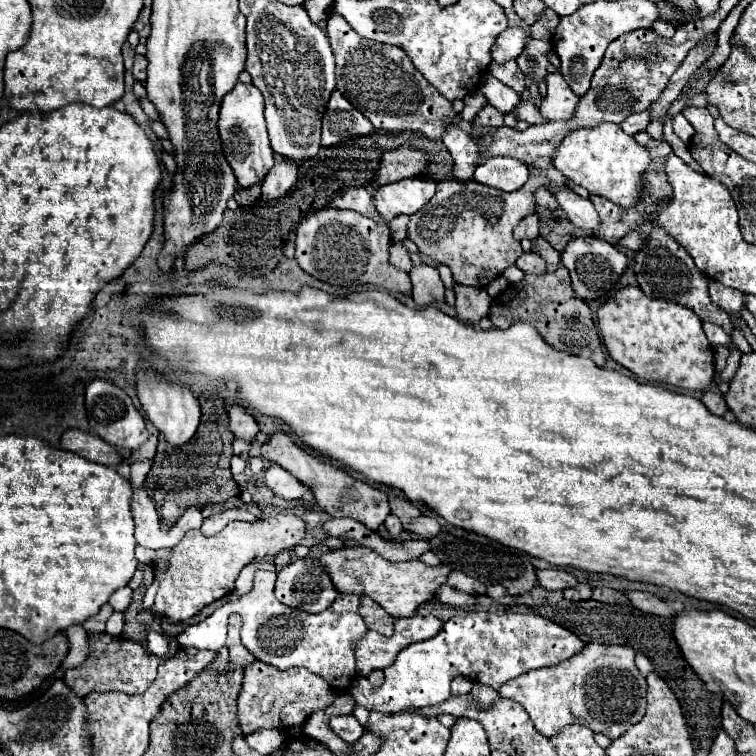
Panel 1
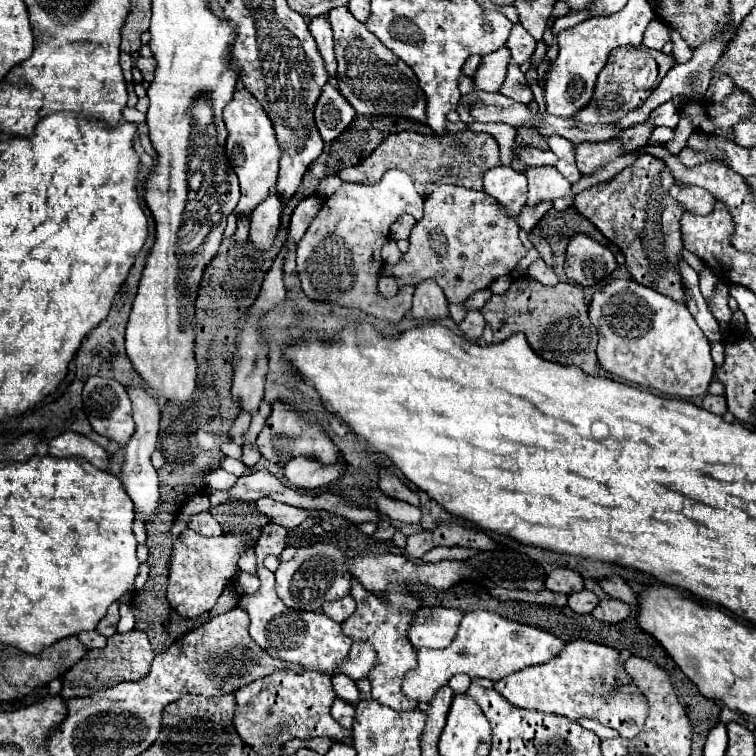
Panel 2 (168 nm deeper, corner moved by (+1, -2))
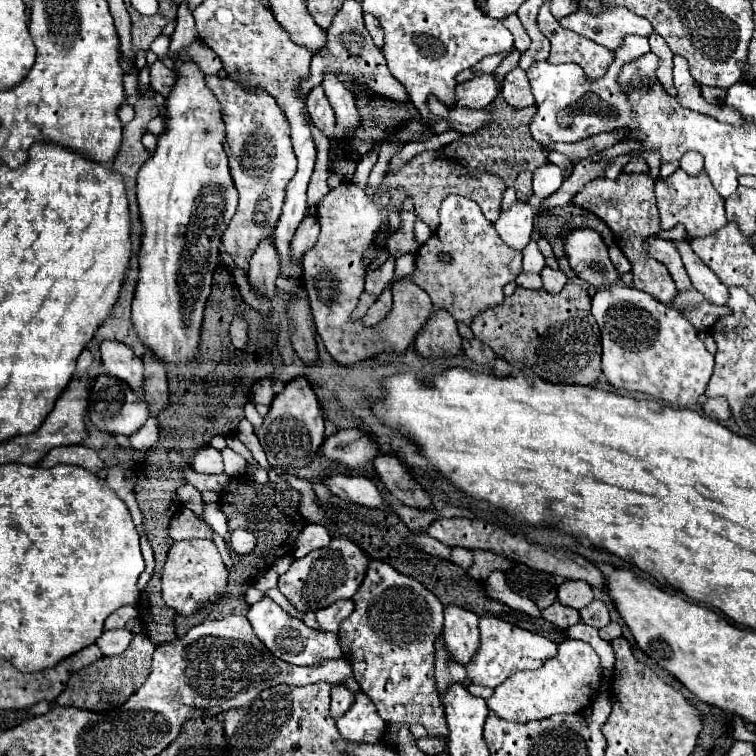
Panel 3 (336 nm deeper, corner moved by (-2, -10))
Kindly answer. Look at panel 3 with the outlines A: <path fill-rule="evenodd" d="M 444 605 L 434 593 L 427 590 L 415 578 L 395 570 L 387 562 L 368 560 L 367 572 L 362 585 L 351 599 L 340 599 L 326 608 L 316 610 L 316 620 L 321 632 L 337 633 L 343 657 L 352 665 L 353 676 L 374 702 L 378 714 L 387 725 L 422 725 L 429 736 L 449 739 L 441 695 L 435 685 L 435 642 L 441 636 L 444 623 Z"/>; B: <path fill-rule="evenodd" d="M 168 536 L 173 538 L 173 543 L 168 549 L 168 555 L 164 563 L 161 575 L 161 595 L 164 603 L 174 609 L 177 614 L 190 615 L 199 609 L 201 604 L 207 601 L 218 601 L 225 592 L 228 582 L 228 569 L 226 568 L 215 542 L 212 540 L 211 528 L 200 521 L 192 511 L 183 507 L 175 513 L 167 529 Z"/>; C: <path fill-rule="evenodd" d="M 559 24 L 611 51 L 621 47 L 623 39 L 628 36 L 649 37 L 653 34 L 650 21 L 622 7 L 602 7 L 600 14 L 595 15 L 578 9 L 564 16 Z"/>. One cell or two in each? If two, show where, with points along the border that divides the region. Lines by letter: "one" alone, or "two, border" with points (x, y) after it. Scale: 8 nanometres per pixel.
A: two, border (352, 599), (354, 604), (353, 610), (339, 624), (337, 632)
B: two, border (211, 538), (199, 536), (173, 541)
C: one

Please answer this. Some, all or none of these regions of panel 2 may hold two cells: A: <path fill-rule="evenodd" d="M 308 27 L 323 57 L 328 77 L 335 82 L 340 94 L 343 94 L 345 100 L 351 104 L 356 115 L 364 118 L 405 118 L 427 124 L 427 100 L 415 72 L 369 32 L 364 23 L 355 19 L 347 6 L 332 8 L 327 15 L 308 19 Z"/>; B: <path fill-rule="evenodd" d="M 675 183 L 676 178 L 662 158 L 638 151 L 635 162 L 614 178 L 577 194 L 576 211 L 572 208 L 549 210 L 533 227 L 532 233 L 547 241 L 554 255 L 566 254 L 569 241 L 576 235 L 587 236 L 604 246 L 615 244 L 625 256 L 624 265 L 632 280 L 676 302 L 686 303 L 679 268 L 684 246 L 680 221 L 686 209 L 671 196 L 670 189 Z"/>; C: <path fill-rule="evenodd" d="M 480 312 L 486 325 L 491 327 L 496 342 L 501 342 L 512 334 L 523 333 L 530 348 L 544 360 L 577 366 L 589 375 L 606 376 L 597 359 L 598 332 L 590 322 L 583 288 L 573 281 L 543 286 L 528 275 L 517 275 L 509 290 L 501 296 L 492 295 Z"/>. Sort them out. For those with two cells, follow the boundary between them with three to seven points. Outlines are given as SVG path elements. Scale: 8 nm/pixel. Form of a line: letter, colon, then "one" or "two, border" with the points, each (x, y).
A: two, border (326, 15), (331, 28), (333, 55), (336, 62), (334, 80)
B: two, border (576, 210), (586, 217), (610, 242)
C: one

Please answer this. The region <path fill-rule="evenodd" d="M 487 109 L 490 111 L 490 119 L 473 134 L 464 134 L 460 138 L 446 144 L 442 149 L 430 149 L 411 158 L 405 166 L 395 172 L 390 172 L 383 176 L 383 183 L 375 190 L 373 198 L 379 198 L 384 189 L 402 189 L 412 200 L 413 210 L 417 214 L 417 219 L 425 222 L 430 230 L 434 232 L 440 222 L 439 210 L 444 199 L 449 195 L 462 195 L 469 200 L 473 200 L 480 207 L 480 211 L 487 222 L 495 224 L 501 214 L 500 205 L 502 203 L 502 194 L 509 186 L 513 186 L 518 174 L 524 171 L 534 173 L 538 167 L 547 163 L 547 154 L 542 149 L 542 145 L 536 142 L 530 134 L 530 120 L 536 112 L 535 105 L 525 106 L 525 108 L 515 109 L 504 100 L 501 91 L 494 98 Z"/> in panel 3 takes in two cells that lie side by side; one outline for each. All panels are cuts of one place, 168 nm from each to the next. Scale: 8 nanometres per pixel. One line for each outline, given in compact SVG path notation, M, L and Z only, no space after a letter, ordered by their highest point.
M501 91L487 109L490 119L473 134L464 134L437 151L438 158L461 164L471 174L490 173L499 176L506 187L513 186L518 174L524 171L534 173L547 163L547 154L542 145L530 134L530 120L536 112L535 105L515 109L504 100Z
M430 149L422 152L415 158L411 158L399 170L384 175L383 183L375 190L373 198L379 198L384 189L405 190L414 204L413 210L417 214L417 219L425 222L434 232L439 226L439 210L443 200L449 195L462 195L473 200L480 207L486 221L494 225L501 214L502 194L507 189L503 180L490 173L471 174L461 164L438 158L437 151L437 149Z

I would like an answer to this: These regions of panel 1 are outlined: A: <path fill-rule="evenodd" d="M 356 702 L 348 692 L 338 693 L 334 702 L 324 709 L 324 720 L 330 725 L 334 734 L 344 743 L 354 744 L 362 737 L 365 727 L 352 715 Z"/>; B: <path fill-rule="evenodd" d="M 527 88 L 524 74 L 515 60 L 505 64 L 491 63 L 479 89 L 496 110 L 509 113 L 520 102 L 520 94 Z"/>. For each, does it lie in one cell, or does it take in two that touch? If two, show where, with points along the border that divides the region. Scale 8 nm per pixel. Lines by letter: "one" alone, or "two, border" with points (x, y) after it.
A: two, border (351, 714), (333, 715), (328, 720), (329, 723)
B: two, border (487, 72), (505, 83), (519, 95)

